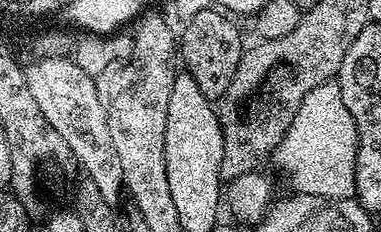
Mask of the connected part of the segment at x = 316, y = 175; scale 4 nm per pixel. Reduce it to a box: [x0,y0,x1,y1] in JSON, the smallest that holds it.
[273,81,357,198]

